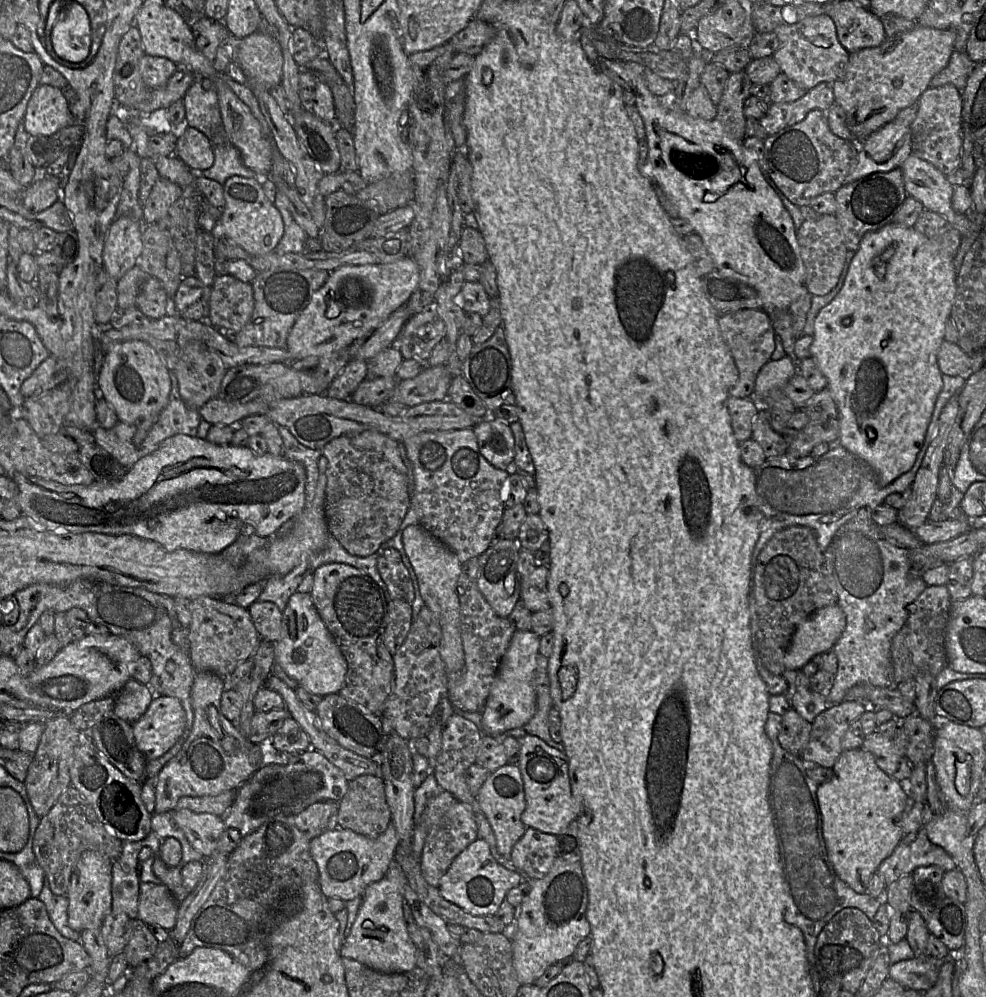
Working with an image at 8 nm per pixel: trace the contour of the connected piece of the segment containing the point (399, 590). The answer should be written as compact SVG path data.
M379 554L377 557L377 568L387 586L390 598L404 600L412 604L415 598L414 585L404 563L402 561L390 561L383 554Z

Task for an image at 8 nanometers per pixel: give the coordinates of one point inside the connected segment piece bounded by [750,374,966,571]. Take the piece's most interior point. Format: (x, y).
(823, 493)

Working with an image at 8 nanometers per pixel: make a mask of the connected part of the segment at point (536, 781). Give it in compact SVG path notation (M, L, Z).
M526 735L518 740L520 744L518 767L522 775L526 801L521 821L526 828L534 828L557 836L577 819L579 814L579 807L571 794L568 757L537 736Z

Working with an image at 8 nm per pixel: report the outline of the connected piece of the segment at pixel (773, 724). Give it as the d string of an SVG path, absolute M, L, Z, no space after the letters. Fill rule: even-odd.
M769 712L765 732L773 744L770 794L774 808L774 833L783 850L779 871L784 883L788 884L790 894L790 897L780 902L784 906L784 920L789 919L802 933L808 969L818 935L838 912L844 908L858 908L873 921L882 899L856 893L835 872L824 842L823 816L817 798L818 785L807 775L805 763L800 755L788 752L779 743L781 725L782 716Z

